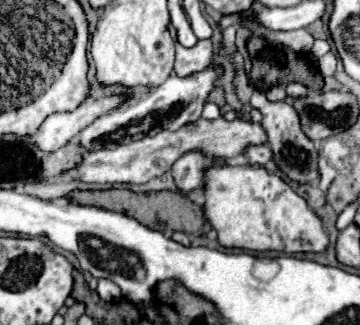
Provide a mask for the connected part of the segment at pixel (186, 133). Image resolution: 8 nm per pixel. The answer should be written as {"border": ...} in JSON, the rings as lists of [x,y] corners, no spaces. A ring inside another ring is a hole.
{"border":[[[200,117],[198,121],[192,121],[176,131],[156,133],[156,137],[144,137],[128,145],[118,145],[116,149],[100,149],[86,153],[82,163],[76,169],[66,171],[62,177],[78,177],[88,183],[146,183],[152,177],[166,173],[178,157],[182,157],[192,149],[202,149],[204,153],[208,153],[208,157],[232,159],[244,153],[248,145],[262,145],[266,141],[268,135],[264,133],[264,127],[260,123],[242,121],[242,119],[226,121],[222,117],[208,121]]]}

